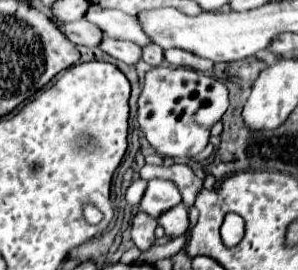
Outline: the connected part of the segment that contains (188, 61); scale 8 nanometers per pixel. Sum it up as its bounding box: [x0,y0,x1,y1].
[165,48,213,72]

